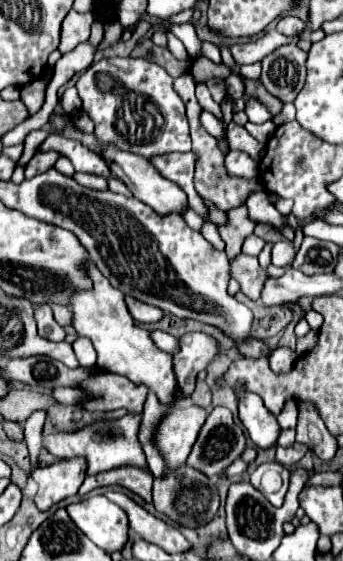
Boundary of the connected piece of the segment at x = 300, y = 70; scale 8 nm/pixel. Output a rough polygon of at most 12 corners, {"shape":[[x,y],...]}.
{"shape":[[286,44],[262,60],[260,82],[282,102],[304,86],[308,54]]}

